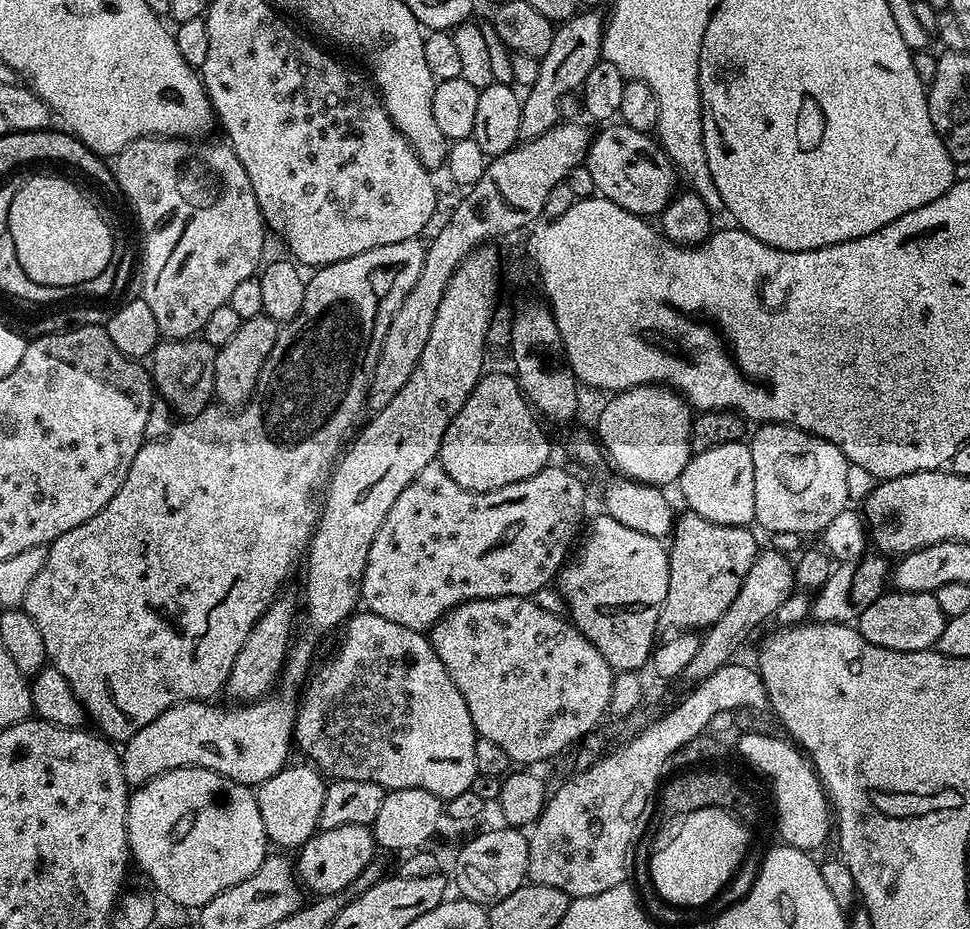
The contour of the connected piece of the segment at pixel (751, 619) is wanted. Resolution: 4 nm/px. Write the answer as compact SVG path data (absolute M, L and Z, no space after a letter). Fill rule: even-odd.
M771 550L761 551L754 558L754 566L750 566L750 574L742 582L734 602L718 618L716 622L710 625L703 635L700 636L700 645L698 654L694 654L690 664L686 666L683 679L699 682L705 680L714 670L718 670L722 665L729 663L733 659L732 652L740 648L740 643L763 622L764 619L772 618L778 606L790 598L796 588L796 573L791 559L783 552L774 552Z

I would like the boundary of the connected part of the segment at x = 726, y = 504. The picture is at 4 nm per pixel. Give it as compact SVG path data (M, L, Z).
M743 439L734 442L722 442L722 446L710 446L710 450L702 450L689 456L678 481L680 496L685 500L687 511L696 512L710 523L722 526L748 526L755 521L754 510L754 454L751 447Z

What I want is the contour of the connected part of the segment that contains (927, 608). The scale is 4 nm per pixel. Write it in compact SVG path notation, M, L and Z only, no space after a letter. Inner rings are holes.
M888 590L866 606L858 627L862 638L866 638L866 642L874 642L874 646L899 652L927 652L938 642L945 619L933 593Z

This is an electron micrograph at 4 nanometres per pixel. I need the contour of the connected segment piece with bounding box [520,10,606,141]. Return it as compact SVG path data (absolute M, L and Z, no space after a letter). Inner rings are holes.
M580 10L571 20L563 21L556 28L554 42L550 42L550 50L546 50L546 54L539 57L538 82L527 89L522 96L520 105L521 141L538 138L546 134L546 130L561 123L561 100L580 90L586 82L586 76L602 59L600 51L604 41L605 23L603 15L599 16L596 12Z

